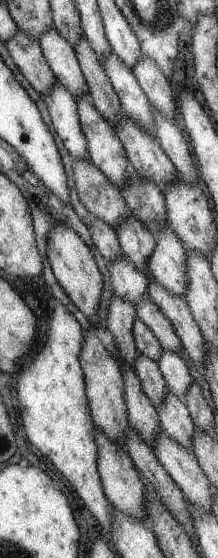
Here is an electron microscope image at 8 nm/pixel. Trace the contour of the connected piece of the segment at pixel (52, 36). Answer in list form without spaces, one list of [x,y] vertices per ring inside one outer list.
[[[55,27],[43,33],[39,38],[40,47],[59,84],[63,84],[71,96],[81,98],[89,94],[87,82],[83,76],[75,49],[65,40]]]

